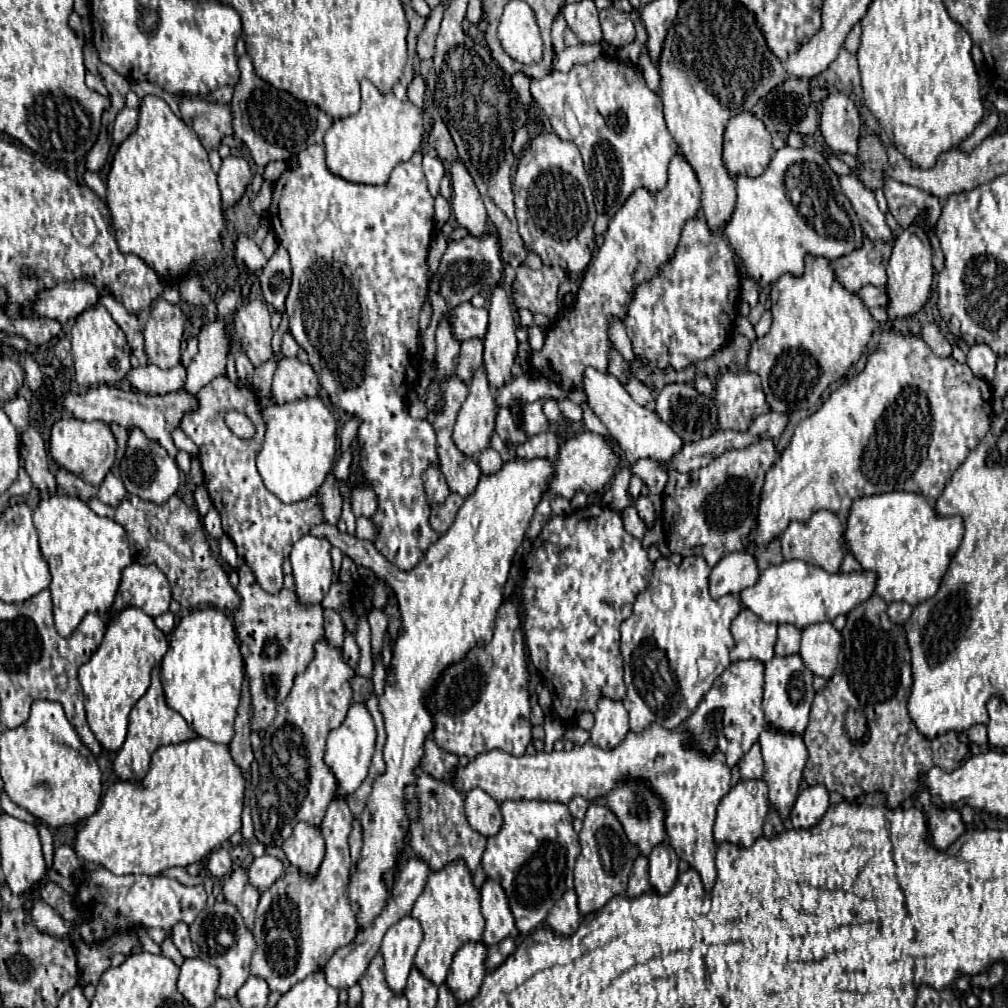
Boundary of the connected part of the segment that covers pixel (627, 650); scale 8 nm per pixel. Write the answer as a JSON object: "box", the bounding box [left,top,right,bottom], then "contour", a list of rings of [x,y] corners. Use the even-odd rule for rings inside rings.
{"box":[621,556,741,732],"contour":[[[703,556],[683,558],[681,564],[673,564],[667,558],[655,562],[651,582],[643,594],[637,596],[633,614],[621,624],[621,656],[625,662],[625,686],[627,696],[623,706],[629,712],[629,726],[633,732],[643,732],[651,724],[659,724],[667,730],[675,730],[697,708],[705,692],[713,686],[719,674],[731,664],[729,650],[735,646],[731,636],[731,622],[741,610],[735,596],[723,596],[713,600],[709,596],[709,566]]]}

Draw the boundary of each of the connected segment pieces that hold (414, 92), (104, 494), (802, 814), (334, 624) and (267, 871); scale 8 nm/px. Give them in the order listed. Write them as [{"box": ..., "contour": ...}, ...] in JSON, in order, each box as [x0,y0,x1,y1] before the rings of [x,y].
[{"box":[407,74,425,106],"contour":[[[417,74],[407,90],[407,96],[411,102],[415,102],[415,106],[421,106],[423,104],[423,96],[425,96],[425,82],[421,80],[421,76]]]},{"box":[97,474,127,506],"contour":[[[107,474],[103,484],[99,486],[97,498],[107,506],[117,506],[125,496],[127,496],[127,490],[125,490],[121,478],[117,478],[115,474]]]},{"box":[791,786,829,828],"contour":[[[809,786],[801,790],[791,810],[793,828],[811,828],[829,808],[829,792],[825,786]]]},{"box":[325,610,345,650],"contour":[[[325,610],[325,638],[329,646],[335,646],[337,650],[343,648],[345,626],[343,626],[341,616],[335,610]]]},{"box":[247,854,283,894],"contour":[[[269,854],[255,858],[247,870],[249,882],[251,882],[251,886],[255,886],[259,890],[259,894],[263,894],[263,890],[267,890],[267,886],[273,886],[281,874],[283,874],[283,864],[275,856],[269,856]]]}]

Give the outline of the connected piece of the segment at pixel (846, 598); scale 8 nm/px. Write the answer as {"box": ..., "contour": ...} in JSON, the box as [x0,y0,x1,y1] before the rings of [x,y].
{"box":[739,560,875,630],"contour":[[[789,560],[779,566],[769,566],[759,574],[759,582],[739,594],[739,600],[763,622],[771,624],[793,624],[799,630],[819,624],[833,622],[837,616],[847,614],[859,602],[867,600],[875,590],[873,572],[851,572],[851,574],[829,574],[819,566],[805,564],[803,560]]]}

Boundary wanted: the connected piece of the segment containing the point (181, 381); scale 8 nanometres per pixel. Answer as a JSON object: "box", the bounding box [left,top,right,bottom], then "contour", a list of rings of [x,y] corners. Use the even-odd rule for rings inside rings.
{"box":[127,364,185,396],"contour":[[[153,364],[145,366],[145,368],[133,368],[127,374],[127,380],[139,390],[150,395],[161,396],[161,394],[169,394],[169,392],[177,392],[185,386],[185,370],[183,366],[175,366],[169,370],[161,370]]]}

